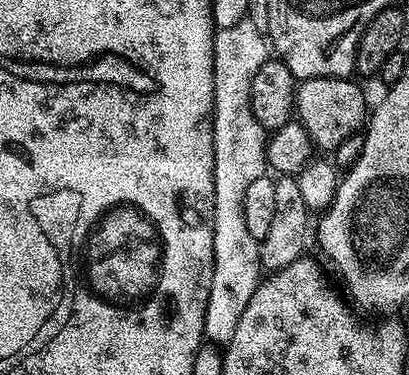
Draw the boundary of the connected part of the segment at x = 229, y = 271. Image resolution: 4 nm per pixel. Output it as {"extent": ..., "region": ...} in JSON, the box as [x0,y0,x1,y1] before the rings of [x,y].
{"extent":[203,17,269,345],"region":[[[248,17],[228,29],[217,29],[213,45],[213,109],[211,124],[213,125],[213,201],[211,202],[211,221],[213,229],[213,275],[209,281],[209,297],[203,318],[203,334],[211,345],[226,345],[233,337],[233,329],[237,329],[237,321],[241,321],[241,313],[245,313],[245,305],[249,305],[249,297],[259,288],[261,282],[261,266],[259,263],[260,240],[249,233],[245,225],[245,189],[257,181],[257,177],[267,175],[268,132],[253,117],[253,109],[249,101],[249,89],[253,89],[253,77],[257,77],[257,69],[265,65],[269,57],[269,43],[262,28],[257,27],[254,18]]]}

